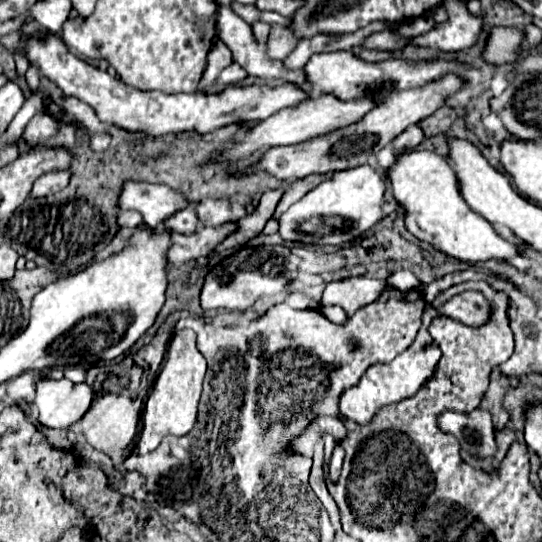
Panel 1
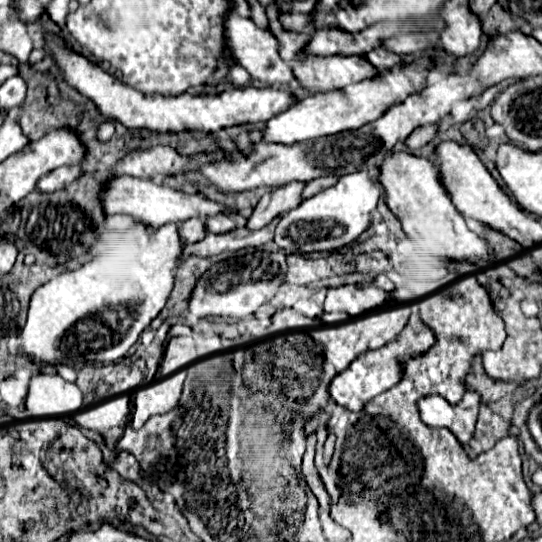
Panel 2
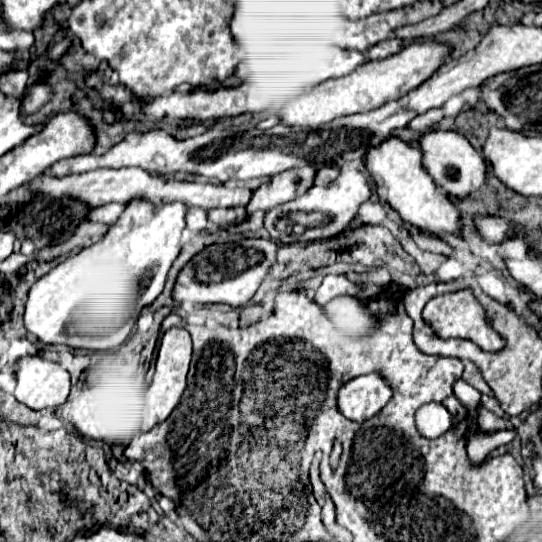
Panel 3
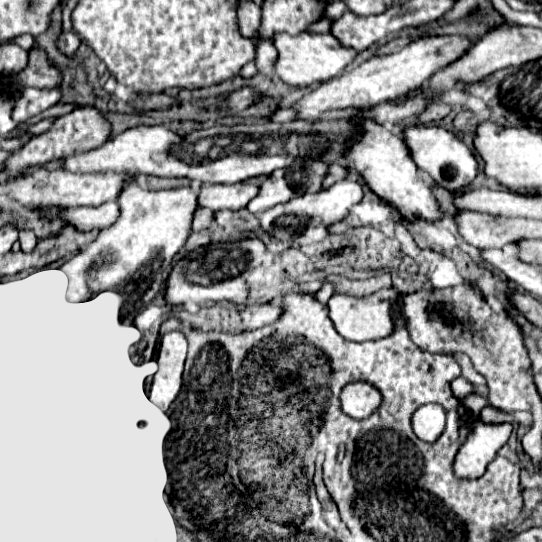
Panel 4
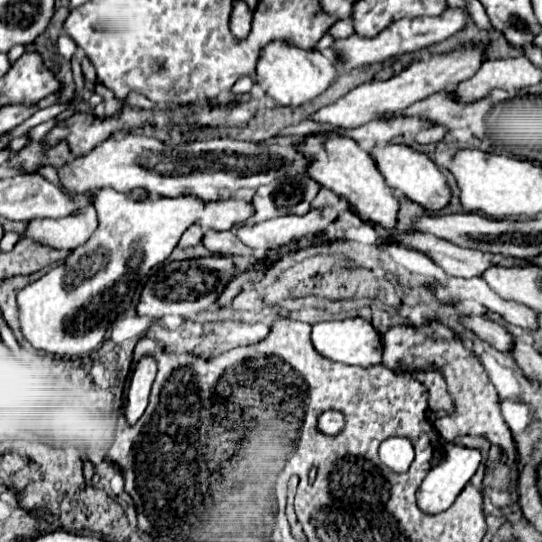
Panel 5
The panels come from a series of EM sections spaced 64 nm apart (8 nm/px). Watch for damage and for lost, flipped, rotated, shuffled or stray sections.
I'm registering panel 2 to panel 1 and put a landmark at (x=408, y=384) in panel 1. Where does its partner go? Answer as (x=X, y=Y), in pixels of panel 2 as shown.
(x=399, y=371)

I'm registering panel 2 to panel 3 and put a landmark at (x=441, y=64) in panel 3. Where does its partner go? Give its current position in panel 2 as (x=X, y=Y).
(x=444, y=73)

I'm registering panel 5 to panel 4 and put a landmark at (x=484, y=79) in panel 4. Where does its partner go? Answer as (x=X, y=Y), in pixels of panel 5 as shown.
(x=473, y=109)

